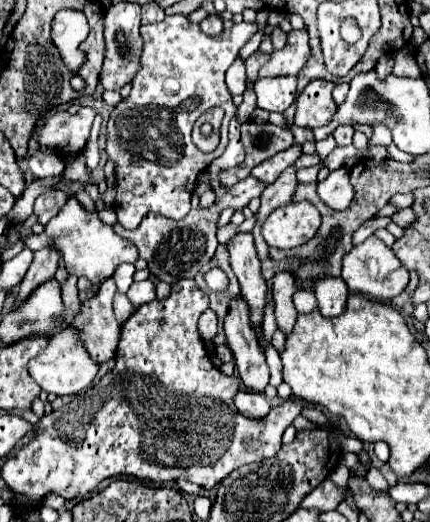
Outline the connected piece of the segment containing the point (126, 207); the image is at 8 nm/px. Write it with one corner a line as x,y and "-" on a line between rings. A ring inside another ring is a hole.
167,16
161,20
161,24
141,26
141,36
145,42
141,70
131,82
133,90
129,100
125,98
111,112
107,124
109,138
105,146
109,160
115,164
115,212
123,228
135,230
151,210
173,220
181,220
189,214
195,180
211,164
211,160
221,156
227,148
227,126
237,112
231,100
233,96
225,84
225,72
237,58
239,50
257,34
257,30
259,28
255,22
241,22
211,38
185,16
-
211,106
223,108
225,118
219,148
211,154
203,154
191,142
191,128
195,120

